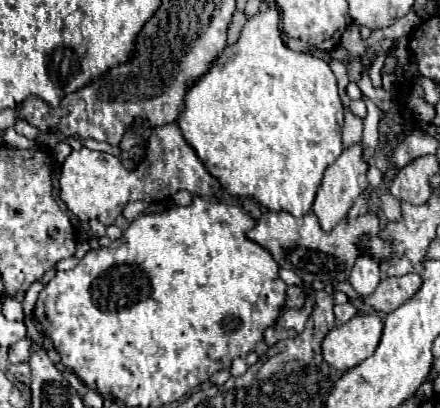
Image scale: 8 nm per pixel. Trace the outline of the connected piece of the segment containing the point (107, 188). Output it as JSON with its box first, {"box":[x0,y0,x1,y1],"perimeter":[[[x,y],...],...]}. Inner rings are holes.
{"box":[60,122,220,226],"perimeter":[[[176,122],[152,130],[138,170],[126,170],[112,154],[80,148],[64,160],[60,174],[60,198],[68,210],[76,214],[80,222],[100,220],[104,226],[114,224],[116,216],[122,214],[122,208],[128,202],[158,202],[174,196],[180,190],[188,190],[192,196],[212,198],[220,192],[220,182],[202,166],[200,158],[188,146]]]}

